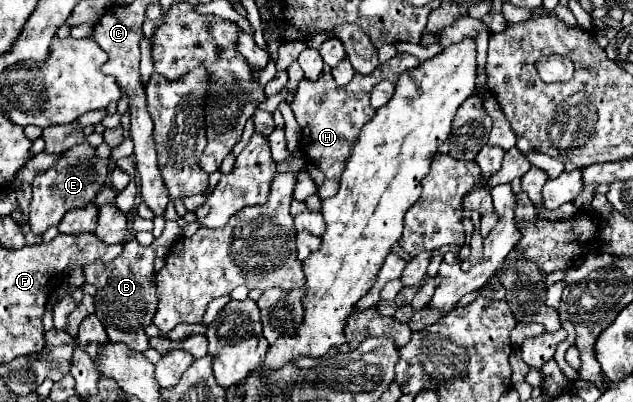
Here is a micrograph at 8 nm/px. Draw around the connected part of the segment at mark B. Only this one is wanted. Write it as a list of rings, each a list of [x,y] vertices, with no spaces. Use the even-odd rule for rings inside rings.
[[[166,221],[164,232],[153,242],[153,246],[141,246],[135,238],[123,244],[123,252],[119,258],[107,262],[107,264],[89,264],[83,268],[85,282],[97,286],[95,294],[95,314],[103,322],[109,340],[123,342],[131,350],[147,350],[149,348],[149,336],[145,334],[145,328],[151,324],[155,308],[157,308],[157,292],[151,284],[153,274],[153,260],[155,260],[155,248],[159,246],[172,246],[181,238],[181,228],[177,222]],[[164,236],[164,237],[162,237]]]

